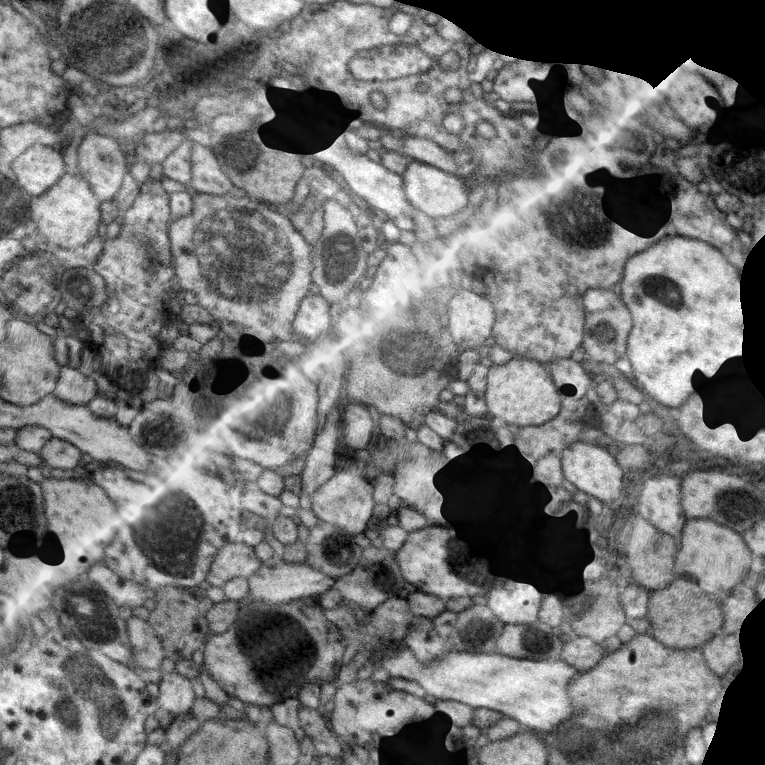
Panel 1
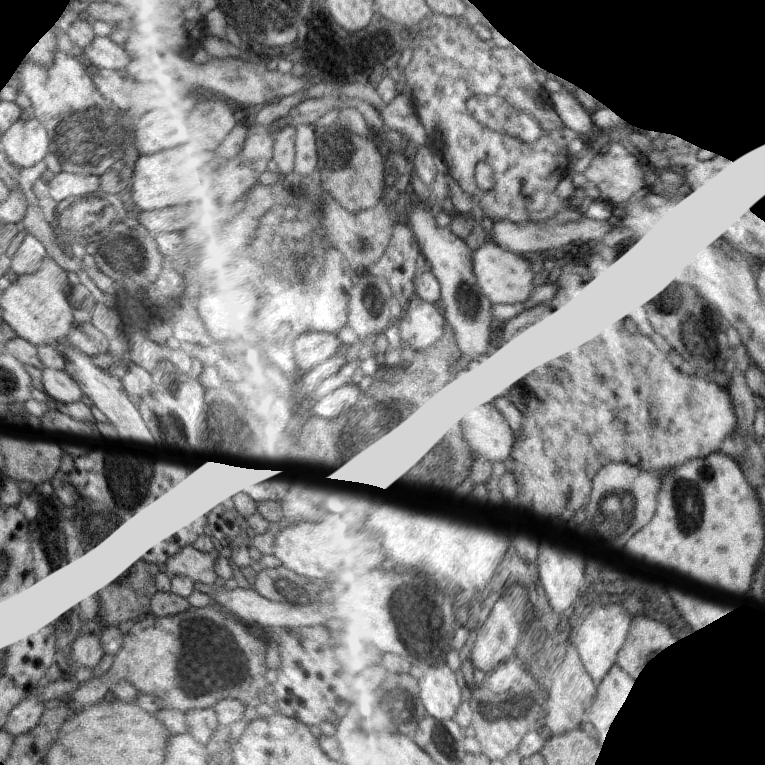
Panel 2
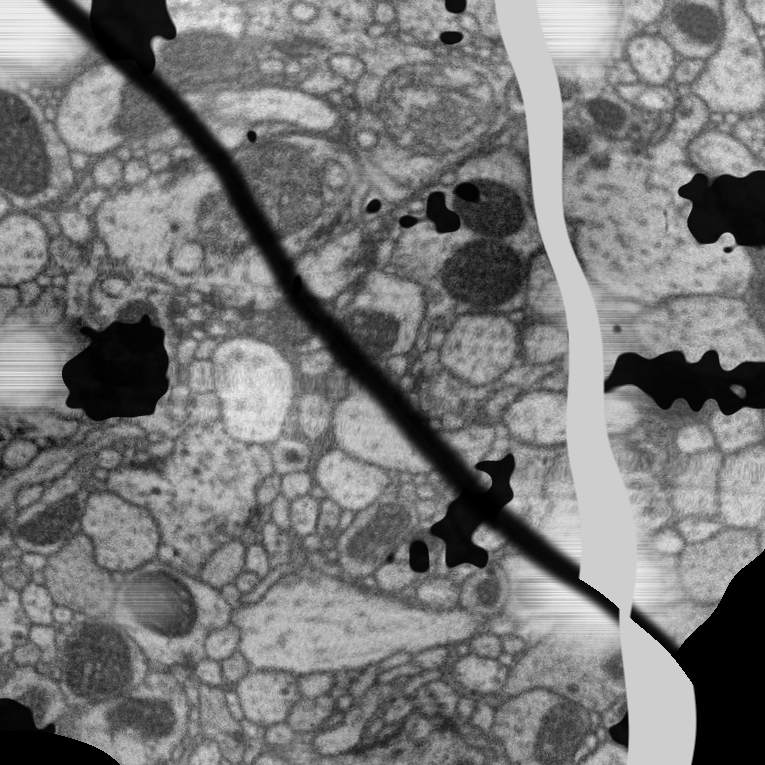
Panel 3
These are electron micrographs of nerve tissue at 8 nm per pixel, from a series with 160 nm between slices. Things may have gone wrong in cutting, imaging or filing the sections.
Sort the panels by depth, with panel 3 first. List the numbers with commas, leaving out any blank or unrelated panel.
3, 1, 2

